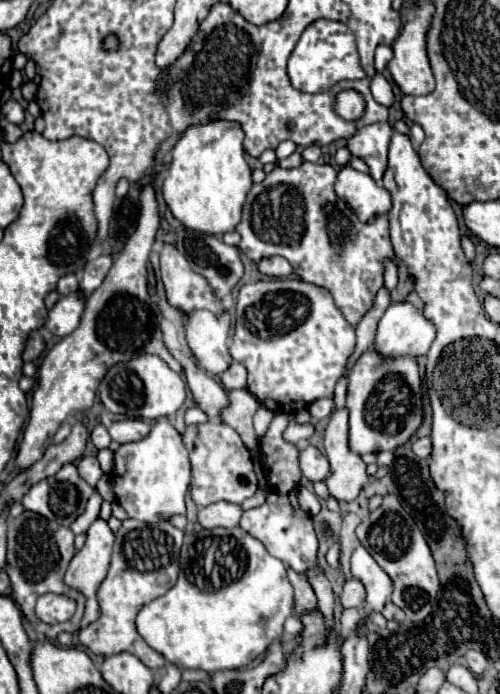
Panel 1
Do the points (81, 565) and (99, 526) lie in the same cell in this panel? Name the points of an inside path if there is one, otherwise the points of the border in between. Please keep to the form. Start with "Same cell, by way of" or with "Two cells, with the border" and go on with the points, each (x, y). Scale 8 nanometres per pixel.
Same cell, by way of (94, 545)

